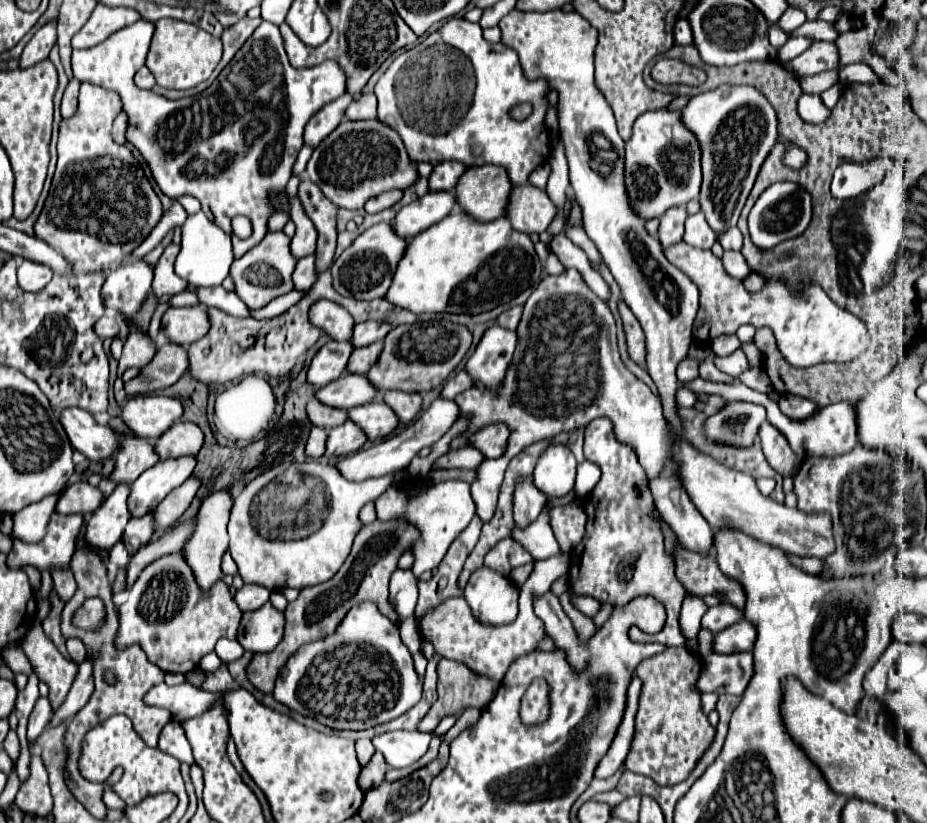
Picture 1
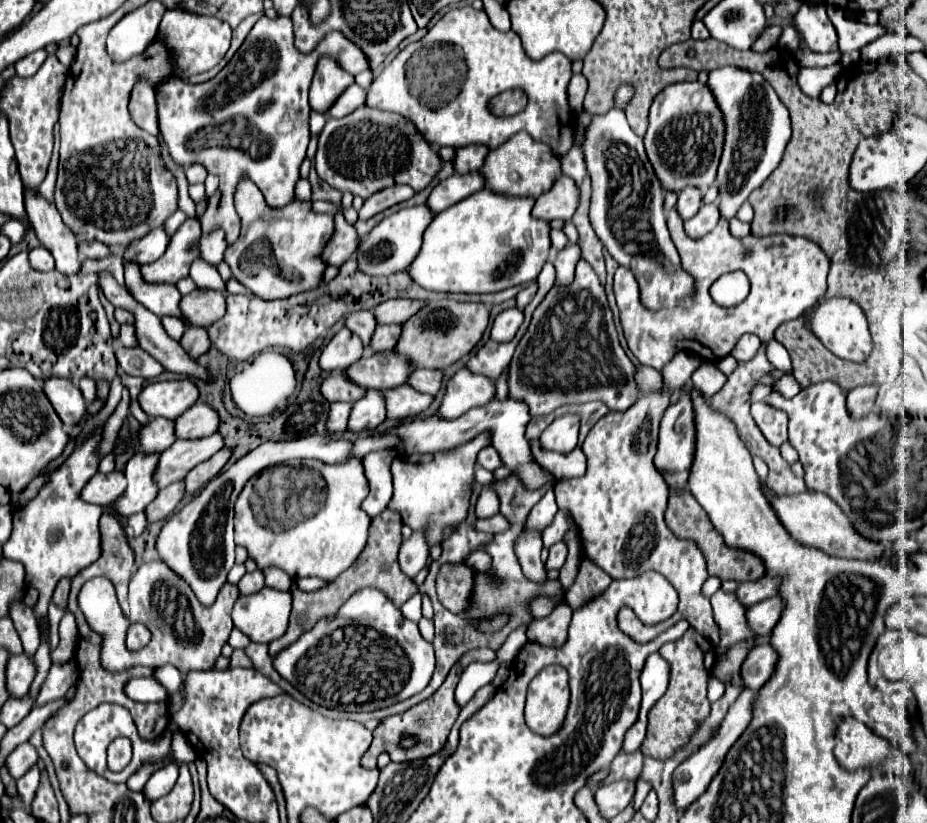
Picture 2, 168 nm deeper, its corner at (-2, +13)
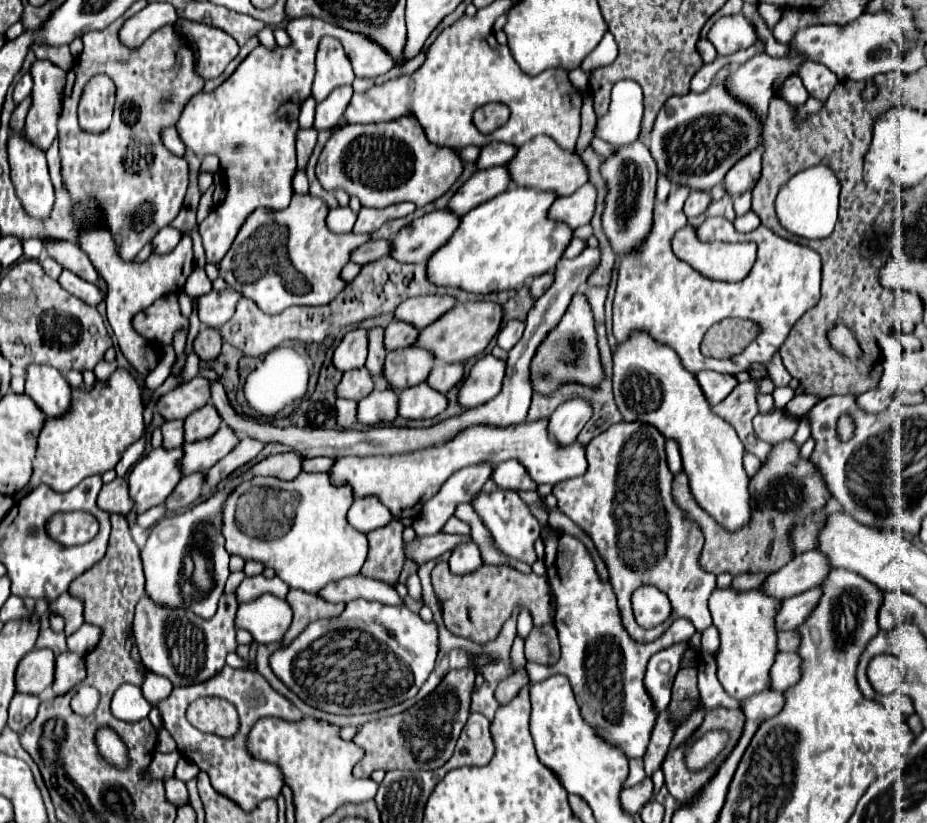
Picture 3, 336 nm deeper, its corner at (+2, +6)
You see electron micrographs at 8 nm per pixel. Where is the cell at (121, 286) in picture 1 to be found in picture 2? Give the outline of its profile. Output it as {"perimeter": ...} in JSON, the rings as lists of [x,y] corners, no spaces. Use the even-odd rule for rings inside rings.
{"perimeter":[[[164,225],[158,229],[152,229],[146,237],[142,237],[140,241],[136,241],[128,247],[128,251],[124,253],[124,259],[126,261],[134,259],[140,265],[144,265],[148,261],[156,261],[160,255],[164,255],[168,241],[170,241],[170,237],[168,237]]]}

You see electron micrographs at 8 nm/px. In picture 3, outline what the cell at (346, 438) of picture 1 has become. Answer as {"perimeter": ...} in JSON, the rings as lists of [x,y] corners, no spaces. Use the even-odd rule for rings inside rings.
{"perimeter":[[[378,390],[370,392],[364,400],[358,402],[358,424],[362,428],[378,426],[378,424],[390,424],[398,412],[396,412],[396,392]]]}

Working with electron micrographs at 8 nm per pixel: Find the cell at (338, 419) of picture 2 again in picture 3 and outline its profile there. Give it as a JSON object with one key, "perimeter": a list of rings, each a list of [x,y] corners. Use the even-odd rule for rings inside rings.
{"perimeter":[[[336,400],[336,426],[346,430],[356,422],[356,402],[352,400]]]}

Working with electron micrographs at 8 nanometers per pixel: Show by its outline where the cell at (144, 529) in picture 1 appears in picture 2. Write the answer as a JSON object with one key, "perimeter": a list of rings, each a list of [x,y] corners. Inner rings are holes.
{"perimeter":[[[176,481],[168,487],[164,487],[158,497],[152,501],[152,505],[146,507],[146,515],[148,515],[148,523],[154,521],[162,521],[166,517],[170,517],[170,513],[186,499],[186,489],[184,489],[184,481]]]}

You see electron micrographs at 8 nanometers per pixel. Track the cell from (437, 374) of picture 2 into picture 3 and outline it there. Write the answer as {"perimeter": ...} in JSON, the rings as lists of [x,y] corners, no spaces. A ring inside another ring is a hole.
{"perimeter":[[[436,362],[430,370],[430,376],[426,378],[428,386],[434,388],[436,392],[446,394],[452,386],[456,386],[460,382],[464,374],[464,366],[462,364],[444,364],[444,362]]]}

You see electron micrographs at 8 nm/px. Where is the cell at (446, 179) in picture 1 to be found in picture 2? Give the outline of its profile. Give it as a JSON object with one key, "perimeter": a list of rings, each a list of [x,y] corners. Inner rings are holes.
{"perimeter":[[[468,145],[468,147],[460,147],[454,159],[454,167],[458,173],[474,173],[480,171],[484,165],[484,159],[488,155],[488,147],[486,145]]]}

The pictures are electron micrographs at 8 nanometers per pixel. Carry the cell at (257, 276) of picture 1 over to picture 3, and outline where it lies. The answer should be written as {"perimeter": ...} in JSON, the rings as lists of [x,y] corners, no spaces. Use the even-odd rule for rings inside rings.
{"perimeter":[[[310,194],[304,196],[292,196],[292,202],[284,210],[266,210],[258,208],[254,210],[244,224],[240,226],[238,236],[234,238],[230,250],[220,262],[220,276],[226,280],[228,286],[232,286],[236,292],[240,292],[244,298],[250,298],[256,302],[256,306],[266,314],[280,314],[288,306],[322,306],[332,302],[346,282],[340,280],[340,270],[348,262],[348,256],[354,248],[368,242],[368,234],[334,234],[328,230],[324,218],[328,214],[328,206],[324,200],[314,198]]]}

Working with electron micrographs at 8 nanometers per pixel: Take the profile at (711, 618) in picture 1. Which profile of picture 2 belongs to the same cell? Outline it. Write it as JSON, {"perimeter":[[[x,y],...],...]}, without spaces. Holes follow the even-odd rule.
{"perimeter":[[[764,575],[764,577],[756,579],[756,581],[740,583],[736,595],[740,597],[740,601],[746,607],[750,607],[750,605],[760,603],[760,601],[764,601],[768,597],[774,597],[778,593],[778,589],[780,589],[780,581],[782,581],[782,577],[768,577],[768,575]]]}

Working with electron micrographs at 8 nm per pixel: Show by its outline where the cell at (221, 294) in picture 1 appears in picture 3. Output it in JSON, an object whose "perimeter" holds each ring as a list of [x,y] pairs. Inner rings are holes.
{"perimeter":[[[194,268],[194,272],[186,280],[184,290],[192,298],[198,298],[198,296],[204,296],[204,294],[208,294],[212,290],[212,282],[208,280],[208,276],[206,276],[206,272],[202,268]]]}

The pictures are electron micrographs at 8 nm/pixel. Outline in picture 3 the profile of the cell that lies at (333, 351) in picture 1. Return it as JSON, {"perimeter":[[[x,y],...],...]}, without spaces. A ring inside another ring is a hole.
{"perimeter":[[[356,328],[342,338],[340,346],[332,354],[332,364],[340,372],[354,370],[364,366],[366,354],[368,354],[368,334],[364,328]]]}

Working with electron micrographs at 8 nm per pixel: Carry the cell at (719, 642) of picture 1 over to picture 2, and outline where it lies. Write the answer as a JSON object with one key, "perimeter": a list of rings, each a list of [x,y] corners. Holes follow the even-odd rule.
{"perimeter":[[[780,595],[770,597],[748,609],[748,623],[760,637],[764,637],[772,633],[772,629],[776,627],[776,621],[780,621],[782,611],[784,611],[784,599]]]}

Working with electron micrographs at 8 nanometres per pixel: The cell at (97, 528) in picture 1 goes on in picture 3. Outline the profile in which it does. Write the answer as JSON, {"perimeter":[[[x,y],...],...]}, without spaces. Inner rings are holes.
{"perimeter":[[[154,448],[132,466],[128,474],[128,488],[136,514],[142,514],[152,506],[160,506],[168,498],[182,478],[176,468],[176,458],[180,458],[180,448]]]}

